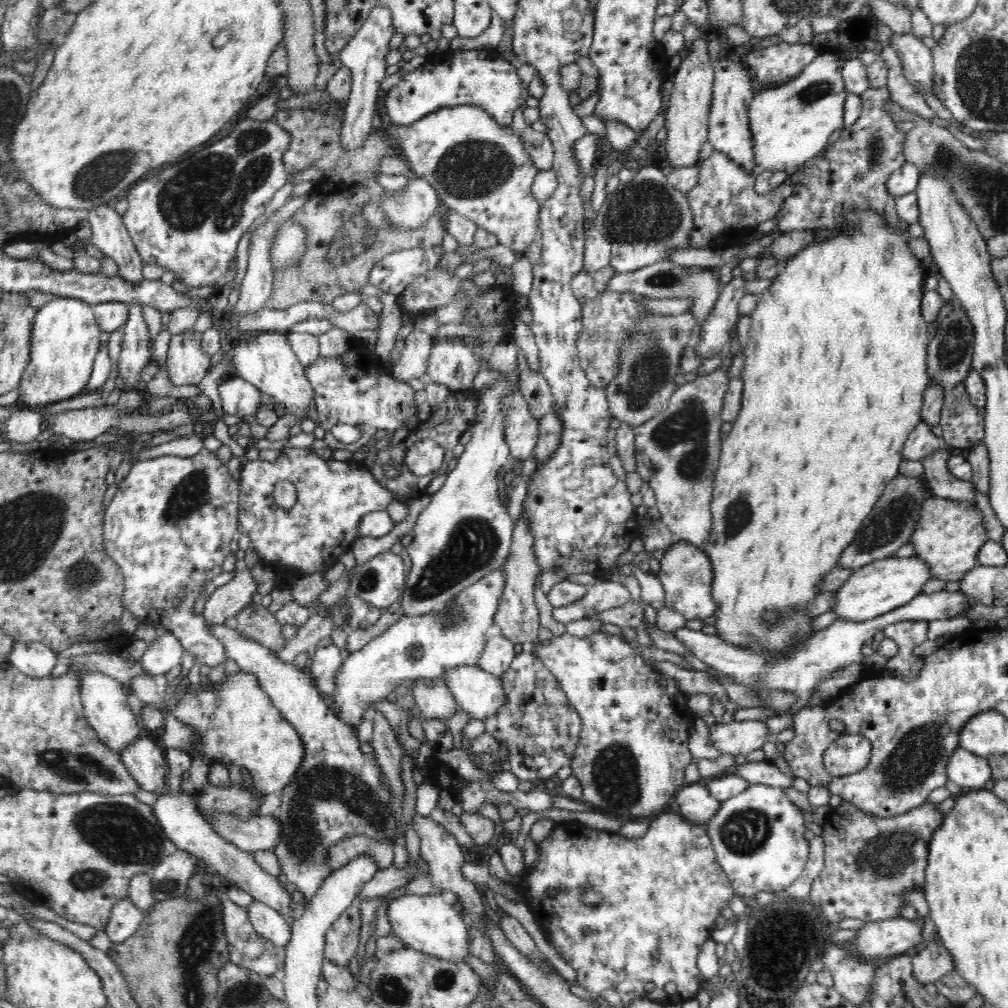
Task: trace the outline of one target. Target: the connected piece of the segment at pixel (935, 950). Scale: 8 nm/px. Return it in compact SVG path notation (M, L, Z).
M940 940L929 941L927 947L911 957L912 975L922 985L932 984L938 979L948 979L949 973L954 970L954 959Z

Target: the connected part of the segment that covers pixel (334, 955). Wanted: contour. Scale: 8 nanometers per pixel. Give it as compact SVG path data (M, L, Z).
M358 902L350 905L328 928L325 934L324 958L340 967L348 967L360 944L362 917Z

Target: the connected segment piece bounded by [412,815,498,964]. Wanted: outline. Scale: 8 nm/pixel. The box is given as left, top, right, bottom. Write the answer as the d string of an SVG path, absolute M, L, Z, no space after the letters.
M416 815L412 819L412 826L420 837L420 854L423 862L427 863L427 868L431 873L431 882L432 886L434 886L433 893L455 897L457 903L460 903L461 913L467 918L469 936L471 938L469 951L476 958L486 962L486 964L492 964L492 962L497 961L497 954L494 952L490 939L485 934L485 922L487 920L485 920L486 913L484 912L482 893L478 885L470 882L462 874L461 866L464 862L464 854L456 837L444 830L440 824L434 823L431 817Z

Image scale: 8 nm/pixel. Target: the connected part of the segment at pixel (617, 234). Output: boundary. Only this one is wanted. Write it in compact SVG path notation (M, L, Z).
M649 162L645 163L630 182L620 183L616 189L610 190L597 214L598 217L594 220L594 228L610 243L610 266L615 273L634 272L663 261L668 258L670 252L678 248L690 248L690 232L695 221L687 194L670 186L667 183L667 176L664 176L658 166L649 165Z

